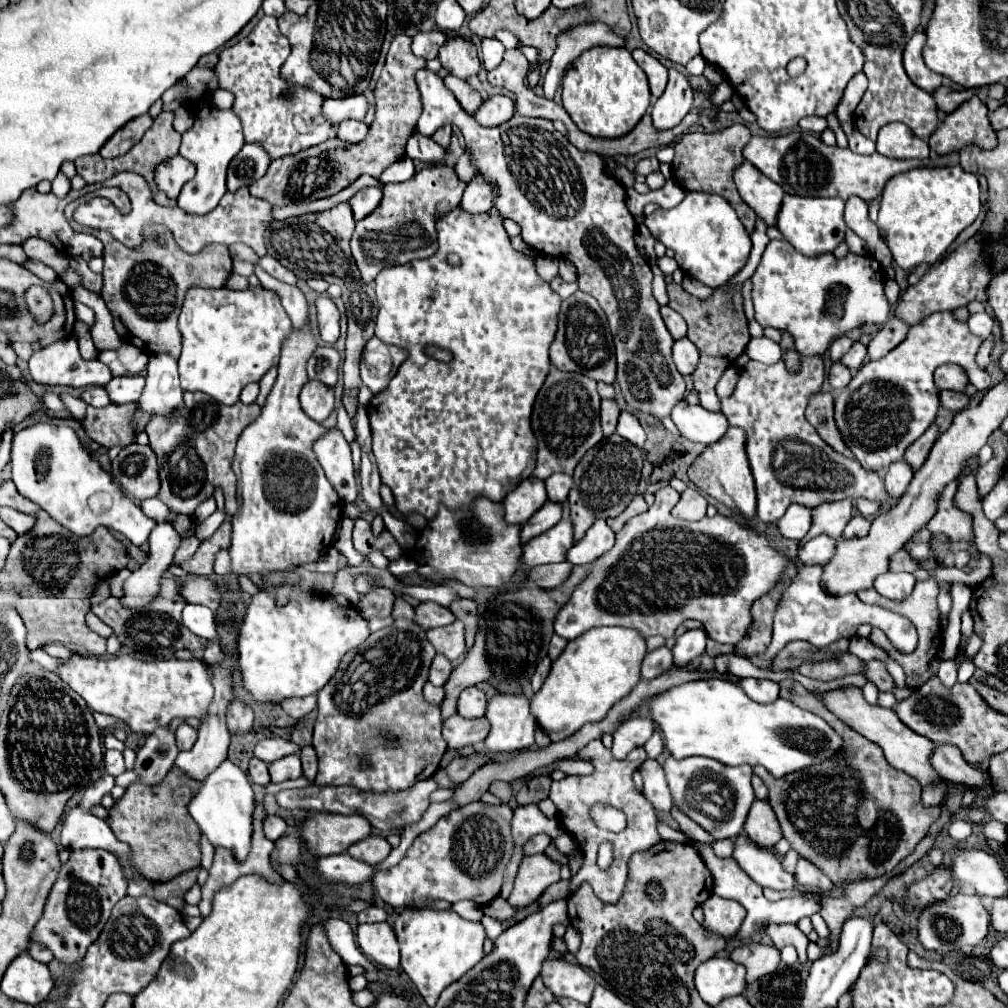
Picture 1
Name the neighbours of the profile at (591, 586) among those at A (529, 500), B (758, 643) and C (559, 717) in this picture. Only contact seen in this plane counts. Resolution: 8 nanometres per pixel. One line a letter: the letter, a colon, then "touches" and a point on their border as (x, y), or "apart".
A: apart
B: touches (751, 613)
C: touches (610, 625)

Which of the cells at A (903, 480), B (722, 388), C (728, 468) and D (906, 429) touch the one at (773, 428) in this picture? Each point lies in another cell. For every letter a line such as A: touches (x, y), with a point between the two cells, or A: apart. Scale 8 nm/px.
A: touches (886, 490)
B: touches (733, 387)
C: touches (749, 466)
D: touches (861, 464)

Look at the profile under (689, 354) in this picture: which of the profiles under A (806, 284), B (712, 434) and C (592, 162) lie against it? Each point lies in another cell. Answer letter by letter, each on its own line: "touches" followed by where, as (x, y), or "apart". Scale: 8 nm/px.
A: apart
B: apart
C: touches (673, 360)

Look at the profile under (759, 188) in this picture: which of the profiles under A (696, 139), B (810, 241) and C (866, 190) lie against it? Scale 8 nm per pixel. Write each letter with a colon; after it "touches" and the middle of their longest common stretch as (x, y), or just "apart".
A: touches (739, 191)
B: touches (779, 209)
C: touches (764, 174)

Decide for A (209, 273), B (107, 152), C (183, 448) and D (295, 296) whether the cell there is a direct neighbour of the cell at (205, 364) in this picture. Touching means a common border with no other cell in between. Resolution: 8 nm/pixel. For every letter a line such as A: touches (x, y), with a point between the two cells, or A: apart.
A: touches (181, 307)
B: apart
C: touches (212, 398)
D: touches (281, 303)

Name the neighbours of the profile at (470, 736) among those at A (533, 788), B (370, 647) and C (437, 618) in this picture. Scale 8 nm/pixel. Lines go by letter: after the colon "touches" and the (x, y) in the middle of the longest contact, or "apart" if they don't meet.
A: apart
B: touches (442, 735)
C: apart

